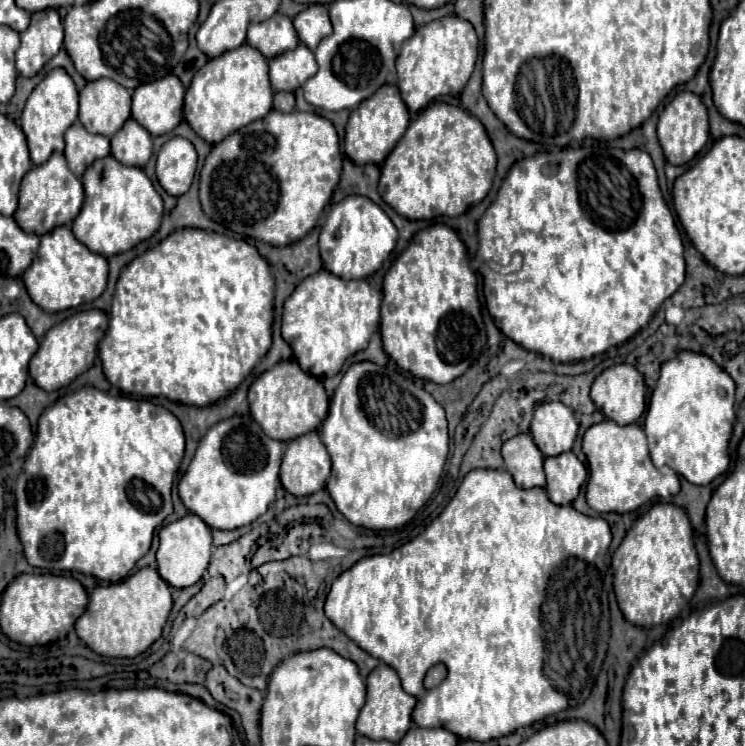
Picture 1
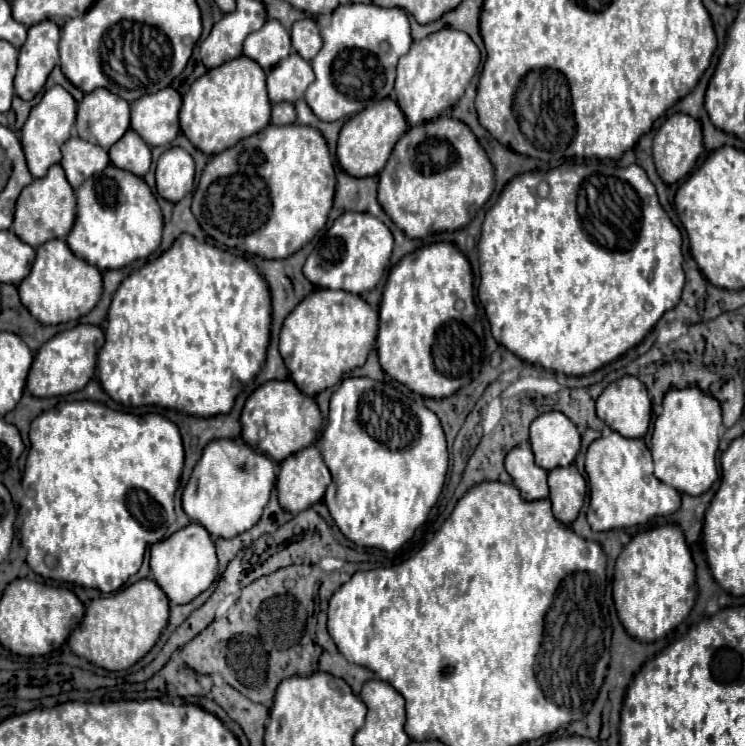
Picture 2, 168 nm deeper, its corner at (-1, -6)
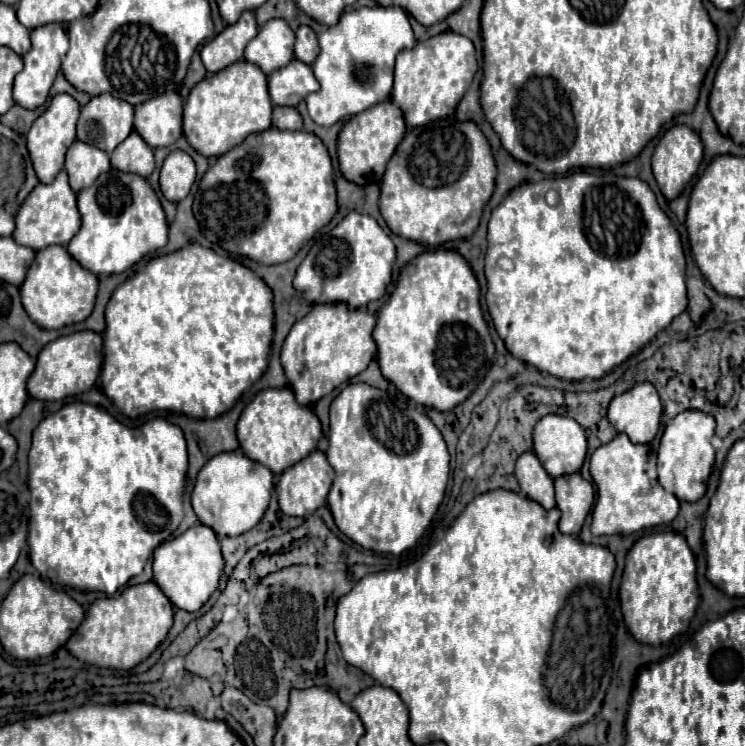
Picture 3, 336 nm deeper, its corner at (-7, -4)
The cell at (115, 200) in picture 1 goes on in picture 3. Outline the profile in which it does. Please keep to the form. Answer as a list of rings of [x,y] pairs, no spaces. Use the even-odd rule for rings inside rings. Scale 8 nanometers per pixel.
[[[114,168],[102,174],[90,188],[78,192],[78,212],[82,226],[66,248],[82,268],[96,272],[96,276],[120,274],[168,242],[168,224],[162,204],[152,186],[138,174]]]

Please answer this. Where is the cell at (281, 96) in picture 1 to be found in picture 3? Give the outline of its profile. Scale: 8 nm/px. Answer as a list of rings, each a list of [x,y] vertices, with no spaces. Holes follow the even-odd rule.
[[[274,108],[274,118],[272,126],[280,130],[302,130],[302,116],[298,114],[296,108]]]

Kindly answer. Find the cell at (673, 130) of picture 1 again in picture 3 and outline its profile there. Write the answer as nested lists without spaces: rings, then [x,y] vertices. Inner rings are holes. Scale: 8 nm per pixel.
[[[674,126],[662,136],[662,140],[658,142],[654,156],[652,156],[652,174],[656,178],[658,188],[666,196],[666,200],[674,200],[684,192],[684,188],[690,184],[692,176],[698,172],[702,154],[704,154],[704,146],[700,142],[700,136],[688,126]]]

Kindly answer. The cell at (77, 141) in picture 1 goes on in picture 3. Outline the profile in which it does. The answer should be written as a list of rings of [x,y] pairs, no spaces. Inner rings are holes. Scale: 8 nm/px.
[[[76,140],[66,152],[66,172],[74,192],[88,188],[102,172],[110,170],[110,158],[96,146]]]

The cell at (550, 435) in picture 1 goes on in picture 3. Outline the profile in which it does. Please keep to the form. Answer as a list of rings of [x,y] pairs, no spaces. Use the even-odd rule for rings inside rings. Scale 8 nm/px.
[[[548,414],[534,428],[534,454],[538,456],[544,470],[552,478],[572,474],[572,472],[580,472],[580,468],[584,464],[584,458],[586,458],[586,432],[572,418]]]

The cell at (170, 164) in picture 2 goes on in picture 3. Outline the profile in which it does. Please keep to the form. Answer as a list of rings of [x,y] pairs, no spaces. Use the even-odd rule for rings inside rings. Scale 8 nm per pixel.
[[[182,150],[170,152],[160,170],[160,190],[164,198],[170,202],[180,202],[190,192],[194,180],[196,180],[194,160]]]

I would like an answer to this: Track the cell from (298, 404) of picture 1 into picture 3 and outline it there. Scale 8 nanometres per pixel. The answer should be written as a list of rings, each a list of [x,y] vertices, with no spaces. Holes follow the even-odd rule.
[[[266,388],[258,392],[242,410],[236,434],[244,456],[250,460],[260,460],[260,464],[272,468],[274,474],[280,474],[308,456],[308,452],[316,450],[316,444],[322,436],[322,426],[310,408],[296,402],[290,388]]]

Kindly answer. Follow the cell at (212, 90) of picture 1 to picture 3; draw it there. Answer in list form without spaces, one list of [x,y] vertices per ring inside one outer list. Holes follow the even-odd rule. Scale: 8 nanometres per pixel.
[[[240,60],[198,82],[184,102],[184,136],[202,156],[222,156],[246,136],[264,132],[272,122],[272,102],[268,96],[268,78],[252,62]]]

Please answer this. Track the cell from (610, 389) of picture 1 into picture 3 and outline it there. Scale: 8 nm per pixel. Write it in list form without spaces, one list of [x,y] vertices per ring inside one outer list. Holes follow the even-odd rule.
[[[650,382],[636,384],[632,390],[616,396],[608,408],[608,420],[624,432],[634,444],[650,444],[660,428],[662,402]]]

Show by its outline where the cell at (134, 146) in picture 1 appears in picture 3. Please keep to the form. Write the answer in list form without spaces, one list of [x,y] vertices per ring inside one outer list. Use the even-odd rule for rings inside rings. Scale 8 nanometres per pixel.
[[[132,132],[132,136],[128,136],[128,140],[120,144],[120,148],[116,148],[114,156],[110,154],[110,162],[116,170],[134,172],[144,178],[148,178],[154,170],[152,148],[136,132]]]

